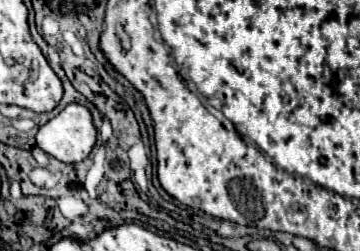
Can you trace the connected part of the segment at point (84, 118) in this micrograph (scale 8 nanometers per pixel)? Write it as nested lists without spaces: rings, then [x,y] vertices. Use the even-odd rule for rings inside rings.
[[[67,104],[37,132],[37,146],[67,164],[81,162],[95,144],[97,130],[91,112],[81,104]]]

